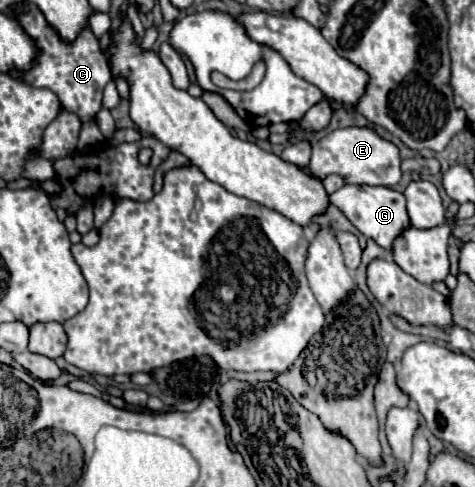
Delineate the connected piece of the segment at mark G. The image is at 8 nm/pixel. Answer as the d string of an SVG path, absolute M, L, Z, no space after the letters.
M344 184L344 188L338 188L336 192L328 194L328 200L338 206L344 216L366 236L372 238L378 246L392 250L392 242L396 236L404 232L404 228L410 226L408 212L406 212L406 198L402 192L396 192L392 188L384 186L368 186L368 184Z

